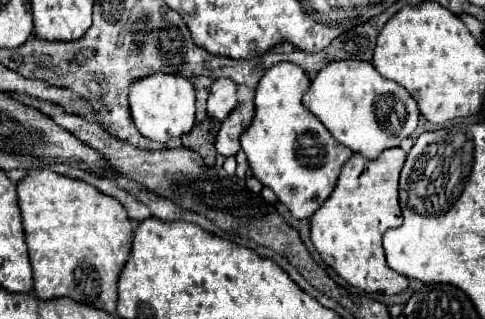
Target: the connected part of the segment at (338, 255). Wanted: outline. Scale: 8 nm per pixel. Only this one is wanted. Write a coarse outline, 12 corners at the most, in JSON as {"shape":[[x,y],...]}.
{"shape":[[406,151],[354,153],[310,217],[320,257],[352,287],[400,293],[382,235],[402,223]]}

